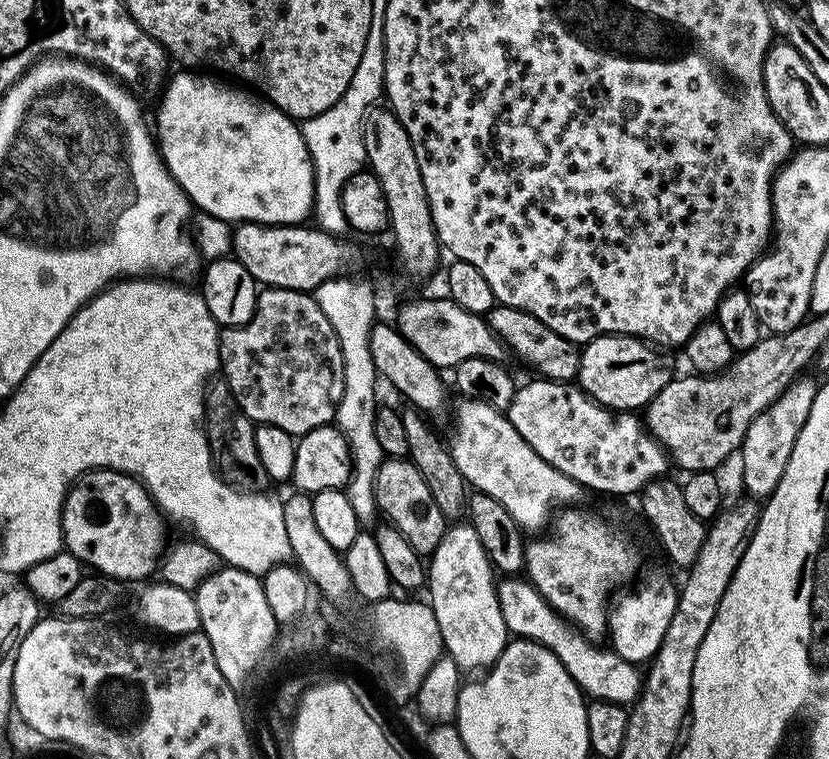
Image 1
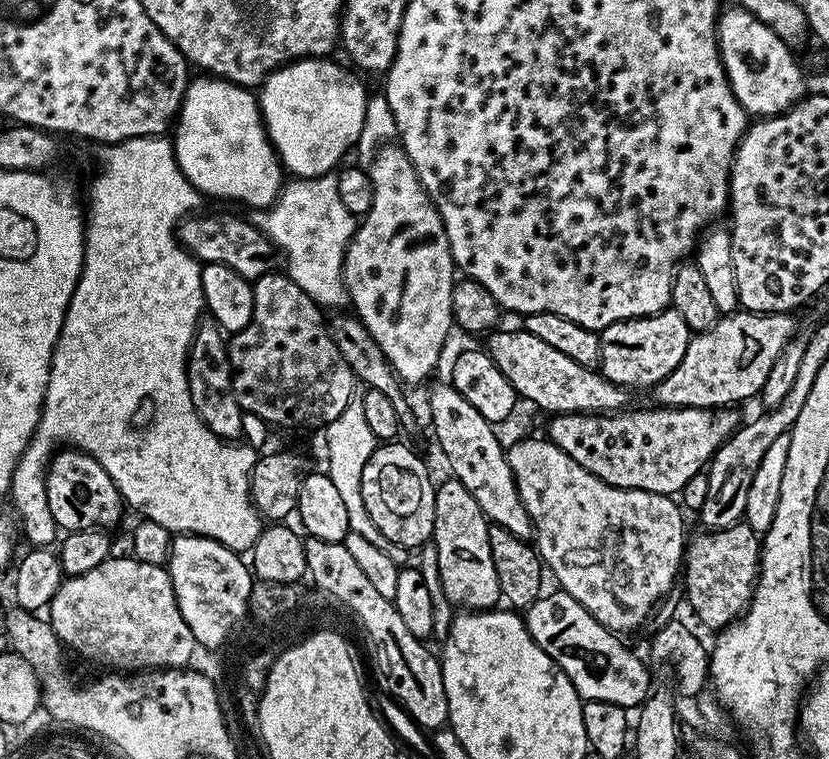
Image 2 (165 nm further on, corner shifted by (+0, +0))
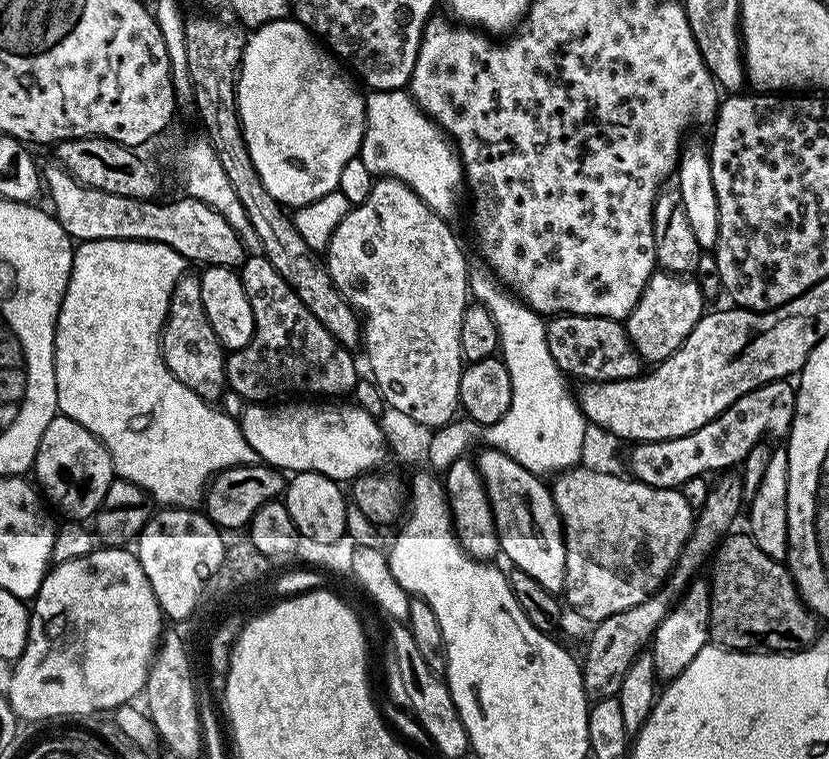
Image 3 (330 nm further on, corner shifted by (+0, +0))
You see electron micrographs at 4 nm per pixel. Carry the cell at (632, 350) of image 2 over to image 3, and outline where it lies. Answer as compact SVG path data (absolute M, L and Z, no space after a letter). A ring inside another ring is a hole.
M657 270L646 282L640 301L628 315L626 321L628 341L641 361L659 362L679 350L682 342L690 334L690 330L694 330L694 326L705 311L704 292L692 281L692 278L684 274Z

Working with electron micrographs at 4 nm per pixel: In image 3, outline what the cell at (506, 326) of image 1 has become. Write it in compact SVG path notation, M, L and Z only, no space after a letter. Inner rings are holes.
M553 316L546 324L546 342L550 346L550 358L554 358L561 373L568 378L577 376L580 382L629 380L642 372L641 358L633 350L625 325L619 320L605 316Z

